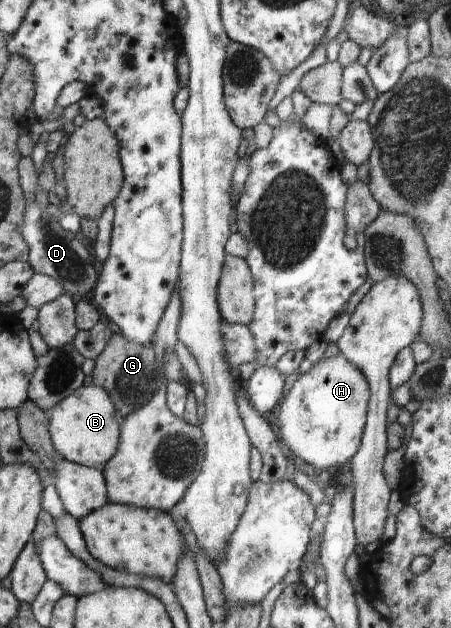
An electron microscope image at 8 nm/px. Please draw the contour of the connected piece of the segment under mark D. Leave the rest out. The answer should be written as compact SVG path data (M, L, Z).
M35 201L27 202L21 233L29 246L29 266L32 266L34 273L42 273L57 279L64 293L80 299L95 287L98 276L94 274L96 270L86 256L86 246L82 242L75 241L73 234L66 233L62 229L55 217L56 214L57 212L50 206L38 208Z

